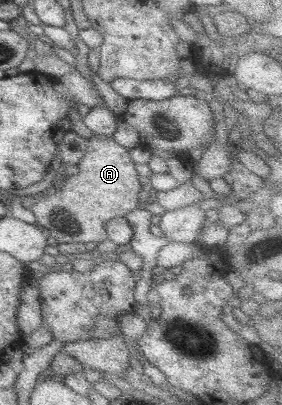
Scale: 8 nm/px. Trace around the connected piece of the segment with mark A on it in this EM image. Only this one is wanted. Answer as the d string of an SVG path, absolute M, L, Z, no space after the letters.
M94 134L86 141L85 154L76 163L77 174L64 178L55 190L36 195L35 201L28 208L35 217L34 223L43 229L46 234L54 237L60 244L76 244L81 246L87 242L100 242L107 237L105 225L109 220L124 217L124 215L140 204L137 193L141 189L135 164L131 162L129 151L115 143L105 135Z

